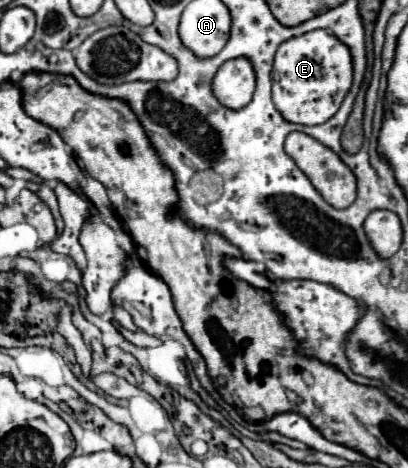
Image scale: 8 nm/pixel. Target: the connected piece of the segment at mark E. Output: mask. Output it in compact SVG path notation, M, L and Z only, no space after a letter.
M312 30L278 46L272 68L272 100L278 112L294 124L316 126L330 120L352 84L352 56L326 30Z

